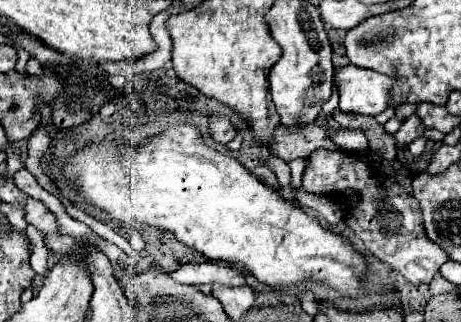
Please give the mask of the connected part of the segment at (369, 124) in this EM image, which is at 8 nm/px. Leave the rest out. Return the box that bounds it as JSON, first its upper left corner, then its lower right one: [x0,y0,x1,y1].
[333,111,397,159]

